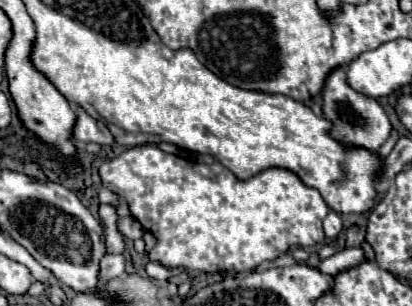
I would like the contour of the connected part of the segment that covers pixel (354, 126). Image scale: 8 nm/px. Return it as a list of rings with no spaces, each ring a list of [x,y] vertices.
[[[343,67],[335,69],[325,83],[323,115],[325,115],[325,119],[329,119],[335,125],[333,137],[337,137],[347,147],[365,147],[369,151],[377,151],[389,139],[391,123],[389,123],[383,107],[375,99],[353,91],[345,81],[345,69]]]

